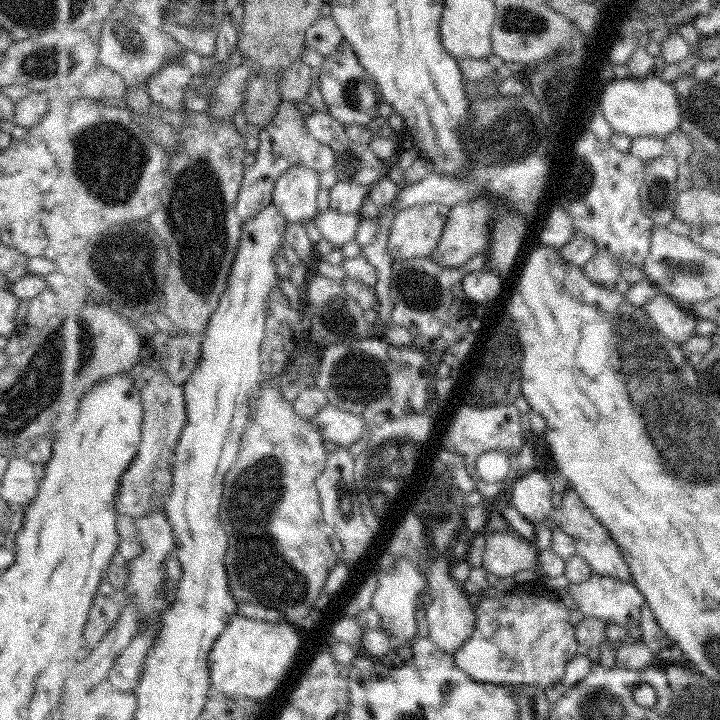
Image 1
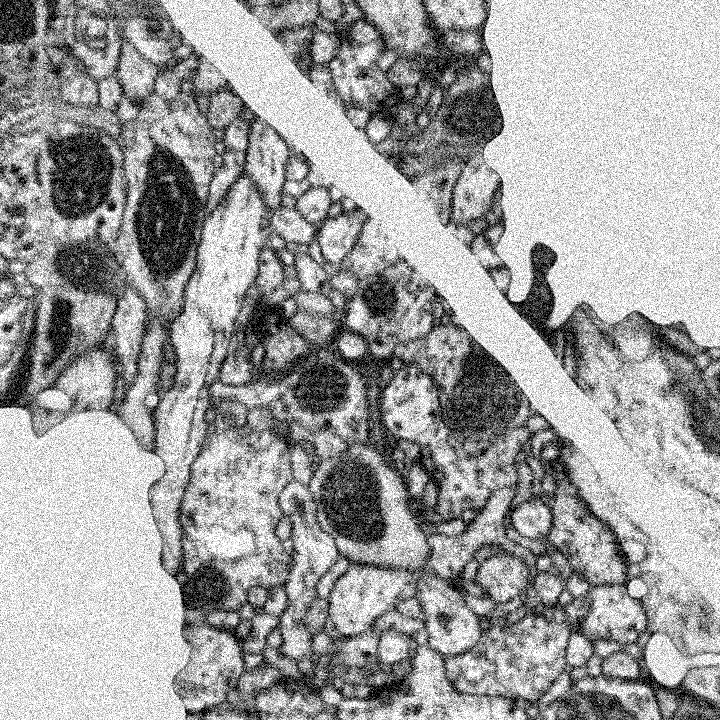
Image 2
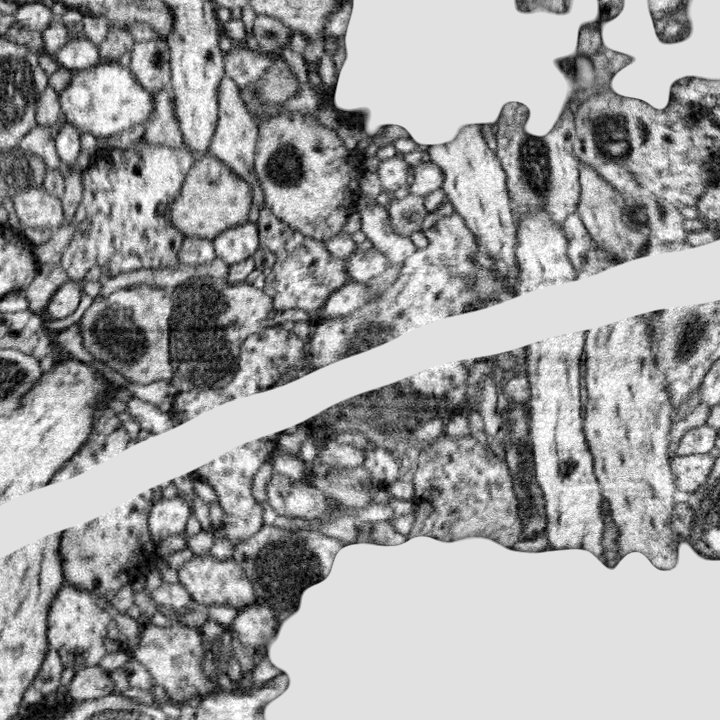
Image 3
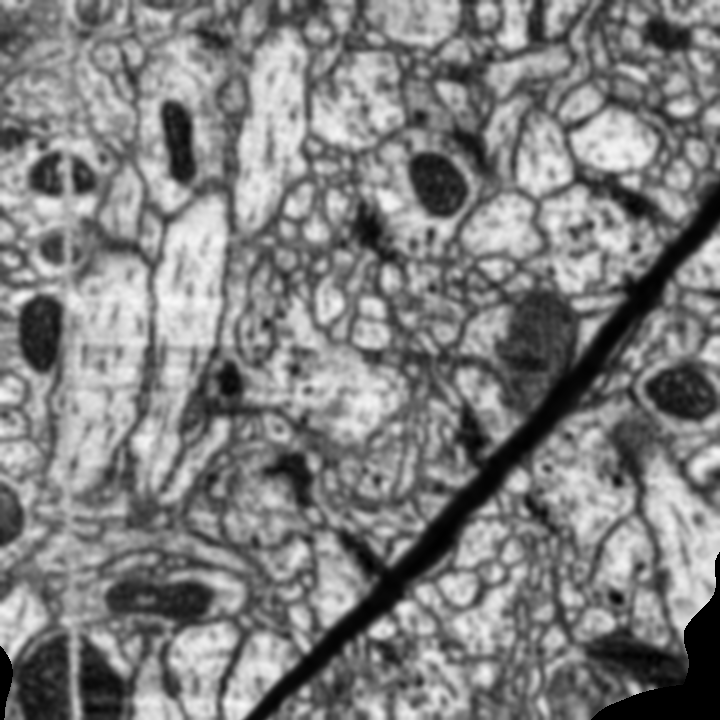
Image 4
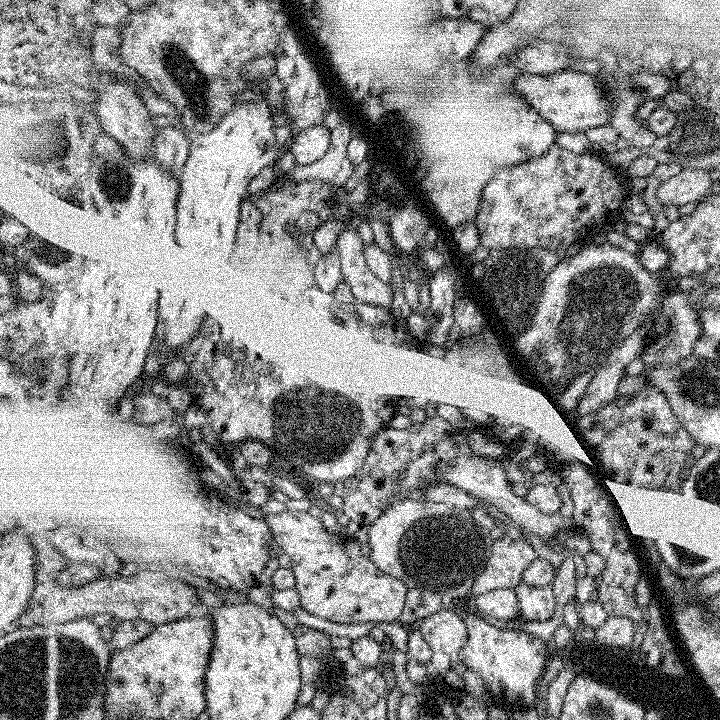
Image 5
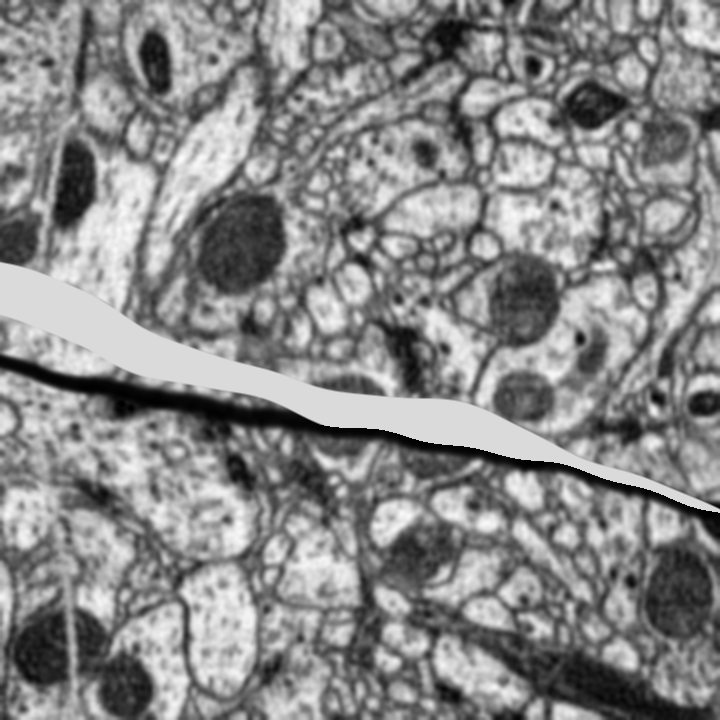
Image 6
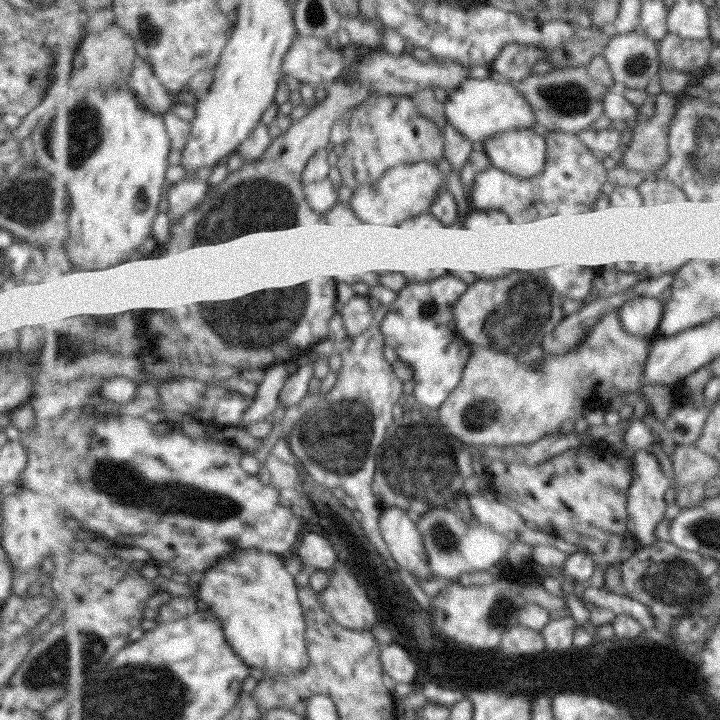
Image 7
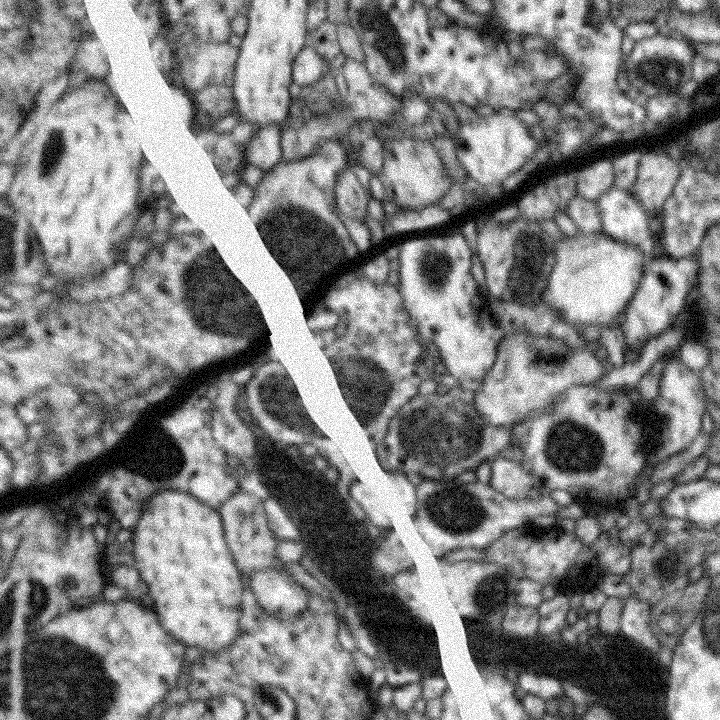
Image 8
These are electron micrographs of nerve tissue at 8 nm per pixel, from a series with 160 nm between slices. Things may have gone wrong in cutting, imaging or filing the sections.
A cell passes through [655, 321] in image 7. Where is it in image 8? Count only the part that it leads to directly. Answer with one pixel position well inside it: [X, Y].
[621, 213]

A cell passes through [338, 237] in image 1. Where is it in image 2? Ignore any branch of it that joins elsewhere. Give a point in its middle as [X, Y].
[292, 227]

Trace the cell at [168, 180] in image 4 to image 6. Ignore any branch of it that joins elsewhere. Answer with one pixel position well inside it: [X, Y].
[173, 49]

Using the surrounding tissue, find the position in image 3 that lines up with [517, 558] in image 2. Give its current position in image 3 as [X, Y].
[186, 560]

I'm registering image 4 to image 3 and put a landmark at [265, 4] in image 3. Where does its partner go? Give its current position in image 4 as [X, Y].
[461, 36]

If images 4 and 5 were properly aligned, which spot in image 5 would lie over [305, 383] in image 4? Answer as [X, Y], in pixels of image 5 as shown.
[286, 390]

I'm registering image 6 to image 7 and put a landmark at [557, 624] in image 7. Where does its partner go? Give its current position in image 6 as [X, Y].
[542, 618]

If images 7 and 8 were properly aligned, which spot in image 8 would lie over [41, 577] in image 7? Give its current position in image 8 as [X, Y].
[9, 522]

